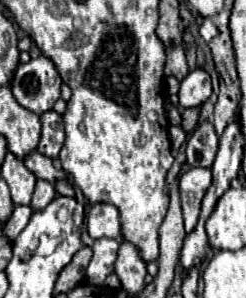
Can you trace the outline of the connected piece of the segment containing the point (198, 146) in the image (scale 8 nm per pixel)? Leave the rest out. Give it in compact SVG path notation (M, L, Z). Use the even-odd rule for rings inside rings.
M205 120L205 124L199 124L191 138L187 140L187 162L191 166L209 168L217 154L217 142L219 138L215 134L213 124Z

